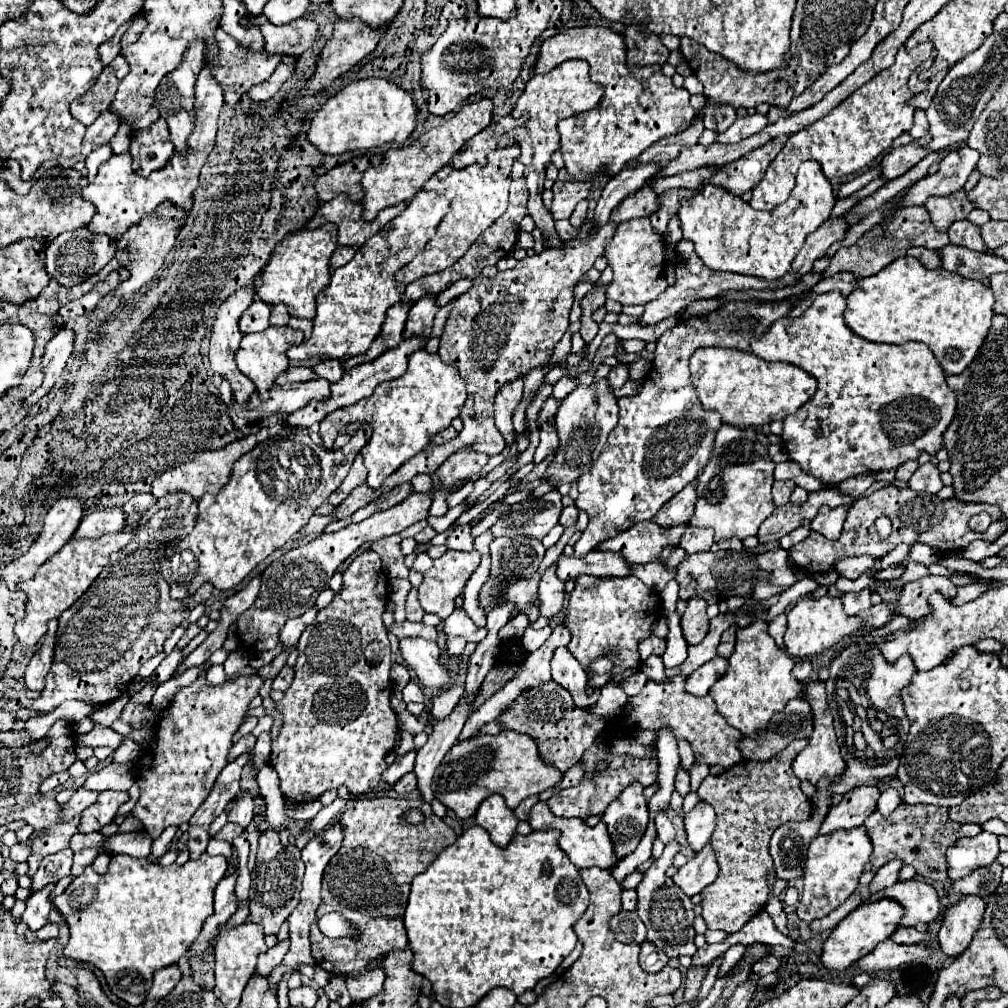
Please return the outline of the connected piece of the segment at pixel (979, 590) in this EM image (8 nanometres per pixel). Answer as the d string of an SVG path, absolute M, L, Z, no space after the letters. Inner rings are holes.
M971 582L971 584L967 584L967 586L961 586L959 590L957 590L957 596L955 596L955 600L953 600L953 604L955 606L961 606L961 604L965 604L965 602L971 602L971 600L975 600L977 596L981 596L985 590L989 590L991 586L989 584L979 584L979 582Z

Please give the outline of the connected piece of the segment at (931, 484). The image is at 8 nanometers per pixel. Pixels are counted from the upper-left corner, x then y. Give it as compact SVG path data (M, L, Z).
M923 464L919 466L919 470L911 476L909 480L909 488L915 492L929 492L929 494L937 494L943 488L943 482L939 478L939 470L933 464Z

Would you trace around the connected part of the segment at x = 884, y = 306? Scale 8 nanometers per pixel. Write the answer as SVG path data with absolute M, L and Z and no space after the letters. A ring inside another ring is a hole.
M903 256L885 266L879 274L871 278L861 278L857 282L855 290L847 296L845 322L855 334L871 342L887 342L887 344L905 344L911 340L923 342L931 348L931 352L935 354L935 358L939 360L939 364L947 374L961 374L965 366L971 364L971 358L975 358L979 346L983 344L983 338L987 336L987 330L991 328L993 302L995 296L979 280L963 278L943 268L929 270L917 258Z

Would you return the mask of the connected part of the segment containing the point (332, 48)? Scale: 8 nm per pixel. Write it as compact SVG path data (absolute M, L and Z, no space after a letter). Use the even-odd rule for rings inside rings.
M337 18L335 24L333 24L333 36L327 40L323 52L321 52L321 58L319 58L319 64L317 64L317 72L315 76L311 78L309 86L303 90L305 96L311 96L311 94L317 94L319 90L323 90L327 84L331 84L337 76L349 72L355 64L359 64L365 56L369 56L375 46L379 44L383 32L385 32L387 26L381 26L381 28L371 28L367 24L363 24L359 18Z

